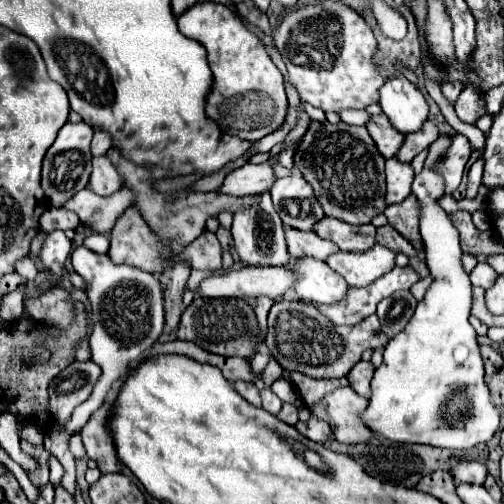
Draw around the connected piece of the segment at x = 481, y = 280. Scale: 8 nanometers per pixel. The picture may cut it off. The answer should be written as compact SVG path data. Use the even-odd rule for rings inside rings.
M478 263L478 265L472 269L472 273L470 273L472 285L480 285L480 287L484 287L484 289L492 287L494 281L496 281L496 277L498 277L496 271L494 271L488 263Z

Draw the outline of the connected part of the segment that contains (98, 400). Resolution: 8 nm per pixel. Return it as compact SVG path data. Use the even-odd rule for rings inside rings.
M86 247L74 249L72 265L74 271L88 283L86 293L92 303L92 321L94 321L94 331L90 335L90 349L92 349L92 361L100 365L102 375L88 401L84 401L74 411L72 419L66 425L58 425L54 419L44 419L46 431L64 431L68 435L78 433L88 421L88 417L102 407L102 403L110 395L110 389L120 381L120 375L124 375L128 365L132 365L132 361L138 361L152 347L152 343L158 339L164 327L162 285L152 273L132 265L114 265L108 259L108 255L98 255Z

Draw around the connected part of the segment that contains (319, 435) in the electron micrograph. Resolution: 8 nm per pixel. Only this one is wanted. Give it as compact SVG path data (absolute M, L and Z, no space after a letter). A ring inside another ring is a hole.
M310 417L310 421L306 421L306 423L298 421L294 427L296 427L298 433L302 433L304 437L308 437L308 439L312 439L312 441L320 441L320 443L326 439L326 435L328 435L328 431L330 431L328 423L326 423L326 421L320 421L320 419L316 419L316 417Z

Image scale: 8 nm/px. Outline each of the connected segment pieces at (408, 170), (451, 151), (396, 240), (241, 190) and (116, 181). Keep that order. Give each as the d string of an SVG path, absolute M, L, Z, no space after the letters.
M398 159L386 161L386 205L402 203L410 195L410 185L414 179L414 171L410 163L400 163Z
M456 133L446 153L432 165L432 169L444 179L444 191L448 195L456 191L456 187L460 185L468 159L470 159L470 143L464 135Z
M382 225L382 227L376 229L376 243L392 249L394 253L404 253L408 257L418 255L418 251L392 225Z
M270 157L262 165L246 163L244 167L228 173L222 187L218 189L218 193L232 195L232 197L246 197L246 195L256 195L260 191L268 191L276 179L272 173L274 161L276 161L276 157Z
M108 155L94 157L92 165L94 165L94 169L92 169L92 175L90 175L88 189L94 191L96 195L112 195L124 185L124 177L112 165Z

